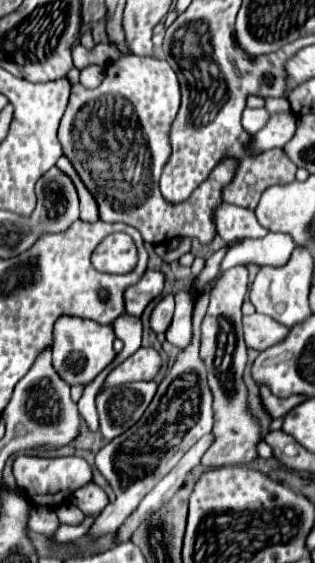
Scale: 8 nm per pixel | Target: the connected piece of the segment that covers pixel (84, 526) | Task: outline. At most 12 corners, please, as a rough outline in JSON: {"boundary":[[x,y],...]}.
{"boundary":[[95,517],[81,525],[61,525],[55,541],[75,543],[89,531]]}

